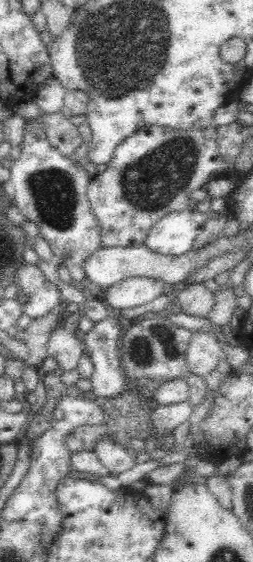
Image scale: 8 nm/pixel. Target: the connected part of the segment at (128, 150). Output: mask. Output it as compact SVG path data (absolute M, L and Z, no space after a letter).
M159 126L139 128L113 150L106 170L88 186L89 207L101 229L101 245L125 247L144 244L156 221L170 212L192 206L191 192L203 188L216 172L234 174L231 163L220 159L217 127L171 129Z

